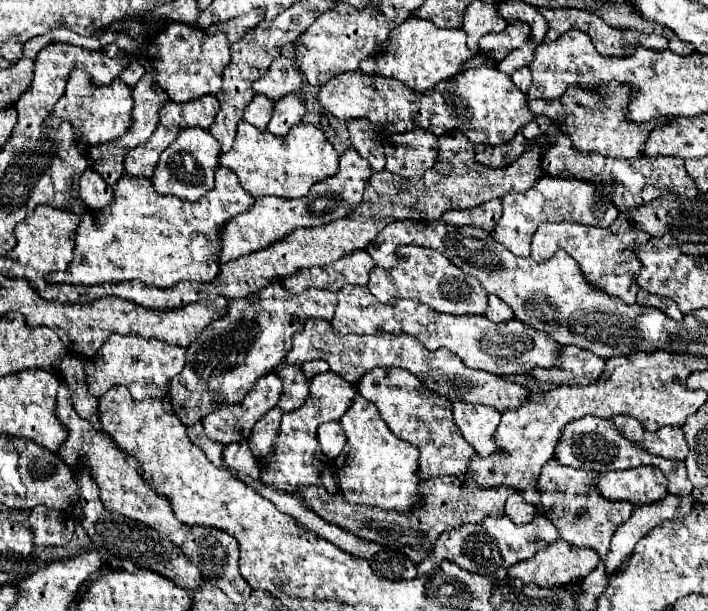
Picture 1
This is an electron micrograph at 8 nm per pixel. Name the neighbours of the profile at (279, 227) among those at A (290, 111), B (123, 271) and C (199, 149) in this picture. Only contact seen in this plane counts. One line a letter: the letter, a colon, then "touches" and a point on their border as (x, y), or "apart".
A: apart
B: touches (224, 227)
C: apart

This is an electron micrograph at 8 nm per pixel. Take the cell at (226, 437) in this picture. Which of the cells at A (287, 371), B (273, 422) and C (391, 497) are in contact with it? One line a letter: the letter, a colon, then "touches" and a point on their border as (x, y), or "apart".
A: touches (282, 385)
B: touches (258, 420)
C: apart

